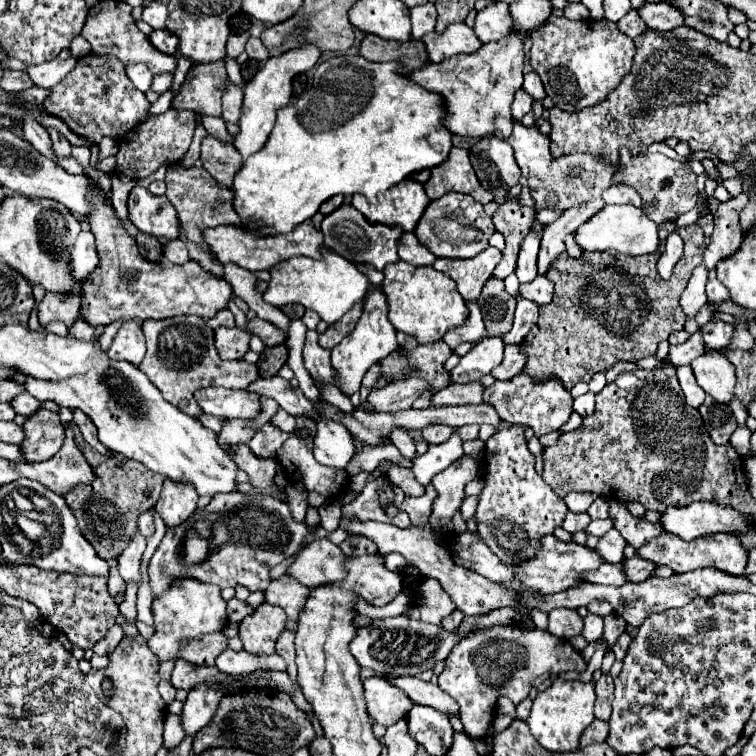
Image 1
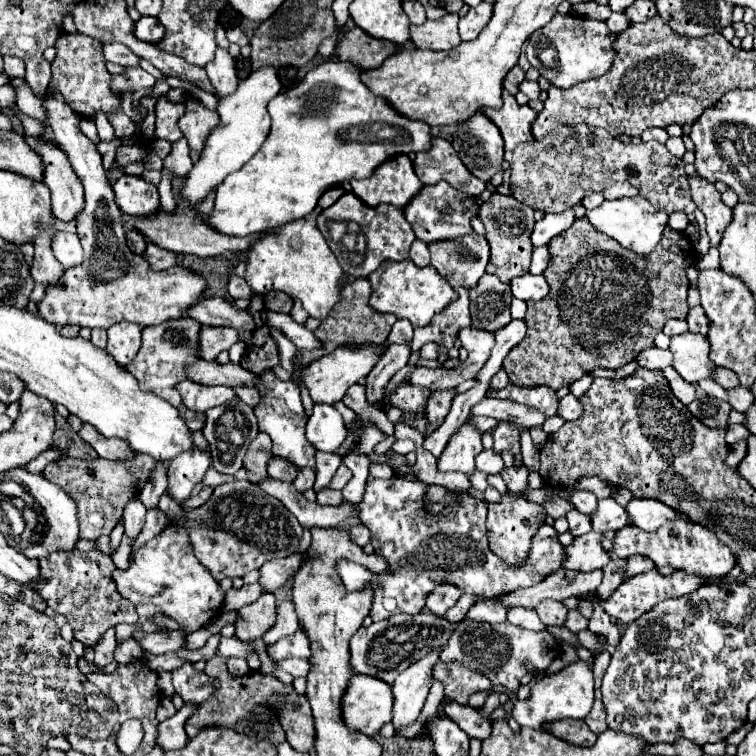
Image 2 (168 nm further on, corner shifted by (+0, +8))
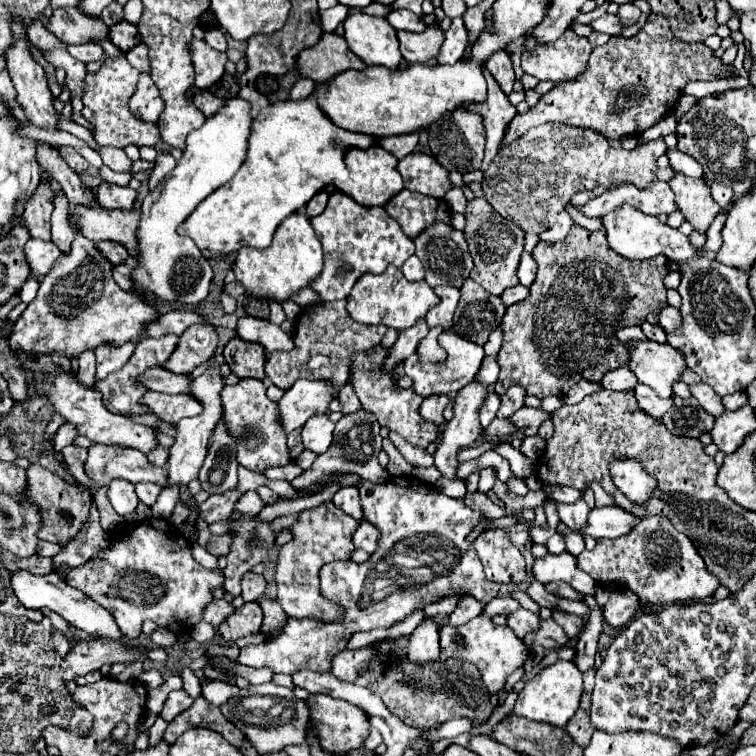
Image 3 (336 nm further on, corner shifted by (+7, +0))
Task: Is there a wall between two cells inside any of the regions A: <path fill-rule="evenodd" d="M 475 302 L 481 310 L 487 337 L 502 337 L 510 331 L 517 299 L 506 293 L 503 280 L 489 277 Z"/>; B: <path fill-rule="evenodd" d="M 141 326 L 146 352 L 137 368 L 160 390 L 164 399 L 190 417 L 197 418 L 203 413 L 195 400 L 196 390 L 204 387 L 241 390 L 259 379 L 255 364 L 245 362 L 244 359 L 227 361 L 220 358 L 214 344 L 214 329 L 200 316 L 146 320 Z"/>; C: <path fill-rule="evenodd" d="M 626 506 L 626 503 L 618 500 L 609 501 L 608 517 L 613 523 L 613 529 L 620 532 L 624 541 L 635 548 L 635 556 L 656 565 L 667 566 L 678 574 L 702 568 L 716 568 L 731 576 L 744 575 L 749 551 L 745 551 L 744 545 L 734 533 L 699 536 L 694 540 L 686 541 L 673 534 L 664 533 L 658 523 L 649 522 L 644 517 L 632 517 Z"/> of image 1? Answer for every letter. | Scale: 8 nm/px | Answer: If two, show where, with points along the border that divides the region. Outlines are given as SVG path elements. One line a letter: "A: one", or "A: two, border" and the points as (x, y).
A: one
B: one
C: two, border (663, 534), (657, 535), (635, 549)

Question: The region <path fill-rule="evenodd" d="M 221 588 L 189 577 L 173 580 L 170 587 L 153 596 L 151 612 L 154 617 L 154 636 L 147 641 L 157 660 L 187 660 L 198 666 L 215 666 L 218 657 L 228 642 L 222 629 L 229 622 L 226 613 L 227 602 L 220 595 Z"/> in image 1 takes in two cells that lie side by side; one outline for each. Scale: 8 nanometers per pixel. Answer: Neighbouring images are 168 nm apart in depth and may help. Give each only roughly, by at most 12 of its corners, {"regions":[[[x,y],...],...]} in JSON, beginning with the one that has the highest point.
{"regions":[[[189,577],[153,596],[157,660],[229,622],[221,588]],[[222,631],[184,644],[177,659],[215,666],[228,642]]]}

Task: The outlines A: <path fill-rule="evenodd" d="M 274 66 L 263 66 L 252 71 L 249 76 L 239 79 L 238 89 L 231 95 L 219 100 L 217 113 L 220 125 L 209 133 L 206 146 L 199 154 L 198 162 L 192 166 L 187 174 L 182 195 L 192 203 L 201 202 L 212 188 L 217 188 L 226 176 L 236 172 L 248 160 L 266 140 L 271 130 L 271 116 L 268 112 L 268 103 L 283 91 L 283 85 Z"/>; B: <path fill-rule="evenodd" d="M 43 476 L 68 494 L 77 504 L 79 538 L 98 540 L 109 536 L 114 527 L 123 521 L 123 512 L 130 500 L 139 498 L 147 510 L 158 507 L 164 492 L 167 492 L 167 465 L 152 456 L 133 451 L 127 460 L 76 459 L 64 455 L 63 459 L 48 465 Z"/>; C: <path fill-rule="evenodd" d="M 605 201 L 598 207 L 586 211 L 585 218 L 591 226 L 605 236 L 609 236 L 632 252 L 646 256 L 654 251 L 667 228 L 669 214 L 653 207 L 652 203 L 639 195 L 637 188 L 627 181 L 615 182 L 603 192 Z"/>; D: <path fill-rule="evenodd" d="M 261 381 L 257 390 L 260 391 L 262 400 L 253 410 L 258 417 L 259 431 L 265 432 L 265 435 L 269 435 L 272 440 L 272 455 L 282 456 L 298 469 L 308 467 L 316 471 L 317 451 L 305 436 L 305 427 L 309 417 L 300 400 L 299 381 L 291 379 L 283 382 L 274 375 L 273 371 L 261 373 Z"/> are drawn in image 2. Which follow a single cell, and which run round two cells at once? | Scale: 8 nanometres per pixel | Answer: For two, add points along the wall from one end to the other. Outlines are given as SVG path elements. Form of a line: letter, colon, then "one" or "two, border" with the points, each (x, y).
A: one
B: two, border (159, 462), (150, 479), (139, 491), (138, 497)
C: two, border (637, 194), (621, 197), (605, 200)
D: one

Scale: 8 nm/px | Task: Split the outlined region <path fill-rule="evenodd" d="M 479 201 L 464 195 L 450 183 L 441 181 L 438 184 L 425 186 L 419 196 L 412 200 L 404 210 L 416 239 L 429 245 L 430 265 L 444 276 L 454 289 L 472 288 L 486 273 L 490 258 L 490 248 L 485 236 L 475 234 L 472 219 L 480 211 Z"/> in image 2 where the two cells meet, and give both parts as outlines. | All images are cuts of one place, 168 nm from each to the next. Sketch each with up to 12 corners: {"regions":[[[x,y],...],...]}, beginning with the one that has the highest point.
{"regions":[[[450,183],[425,186],[404,210],[426,244],[472,235],[479,201]],[[485,236],[429,245],[430,265],[454,289],[486,273]]]}

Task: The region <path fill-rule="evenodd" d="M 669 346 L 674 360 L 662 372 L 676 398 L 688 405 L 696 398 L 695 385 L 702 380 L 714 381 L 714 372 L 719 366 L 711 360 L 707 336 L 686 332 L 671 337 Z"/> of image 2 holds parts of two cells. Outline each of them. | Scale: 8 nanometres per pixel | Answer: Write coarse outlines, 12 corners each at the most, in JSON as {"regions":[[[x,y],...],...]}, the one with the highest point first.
{"regions":[[[707,336],[671,337],[672,362],[683,380],[714,381]],[[672,365],[662,370],[676,398],[690,404],[696,388],[682,379]]]}

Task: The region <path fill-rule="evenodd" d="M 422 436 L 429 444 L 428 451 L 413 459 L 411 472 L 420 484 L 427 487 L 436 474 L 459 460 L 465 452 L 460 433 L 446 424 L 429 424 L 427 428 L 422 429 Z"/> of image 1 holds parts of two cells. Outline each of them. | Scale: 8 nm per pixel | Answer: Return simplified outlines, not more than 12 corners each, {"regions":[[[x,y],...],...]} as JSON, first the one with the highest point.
{"regions":[[[446,424],[422,429],[427,444],[442,444],[454,429]],[[454,429],[446,442],[430,444],[414,458],[411,472],[427,487],[464,453]]]}

